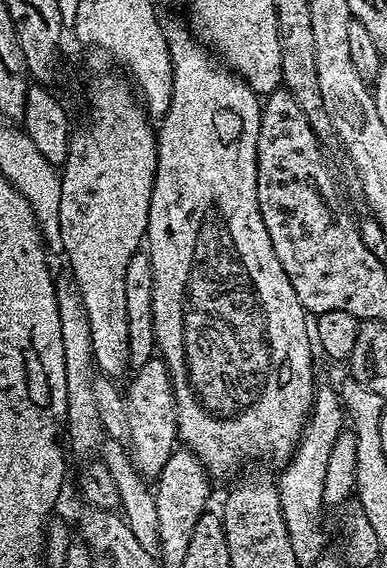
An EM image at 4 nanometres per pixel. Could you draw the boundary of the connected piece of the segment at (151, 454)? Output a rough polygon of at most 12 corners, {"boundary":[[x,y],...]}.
{"boundary":[[159,357],[123,395],[131,464],[155,476],[177,449],[172,381]]}

